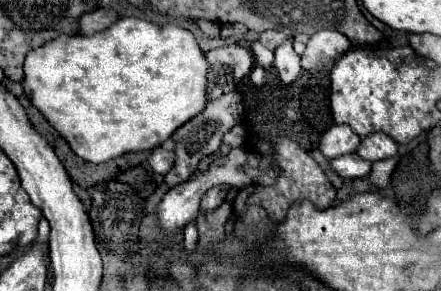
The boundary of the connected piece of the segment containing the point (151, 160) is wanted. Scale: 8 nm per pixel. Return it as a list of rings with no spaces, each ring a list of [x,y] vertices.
[[[162,147],[152,149],[152,153],[148,157],[148,165],[158,175],[166,175],[174,167],[174,163],[176,163],[176,153],[174,151],[166,151]]]

